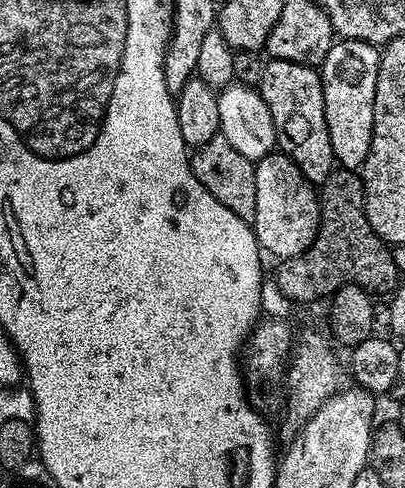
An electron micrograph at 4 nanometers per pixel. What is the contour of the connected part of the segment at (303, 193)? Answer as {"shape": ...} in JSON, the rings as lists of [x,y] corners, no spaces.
{"shape":[[[273,151],[260,158],[255,164],[254,174],[256,175],[256,215],[252,228],[259,250],[266,255],[271,253],[274,259],[299,257],[313,243],[318,230],[319,190],[311,185],[309,179],[300,171],[300,167],[296,167],[296,163],[292,163],[292,159],[288,159],[288,155],[281,151]]]}

